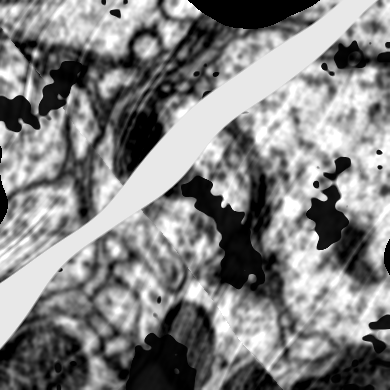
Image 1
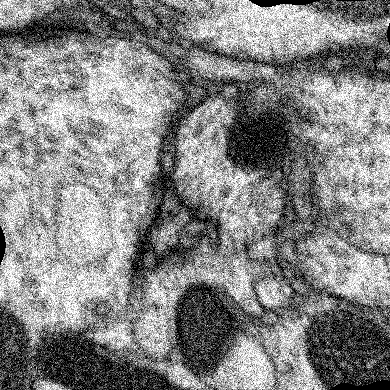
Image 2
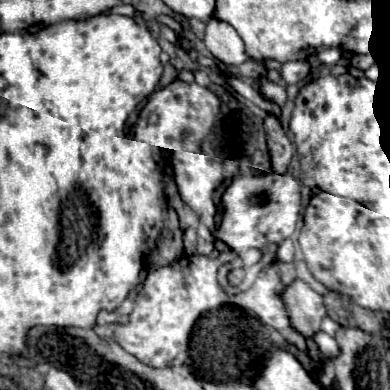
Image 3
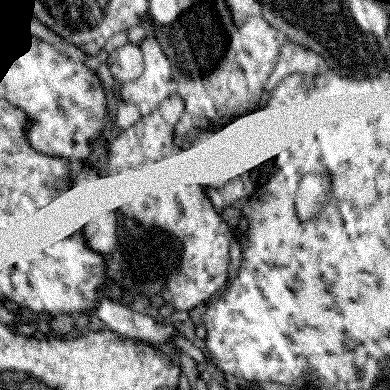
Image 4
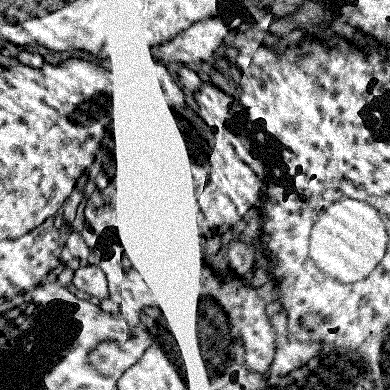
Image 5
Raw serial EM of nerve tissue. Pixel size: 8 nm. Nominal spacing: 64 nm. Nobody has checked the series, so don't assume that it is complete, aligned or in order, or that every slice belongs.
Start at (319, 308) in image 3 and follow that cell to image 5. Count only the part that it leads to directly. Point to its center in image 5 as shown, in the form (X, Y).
(91, 279)

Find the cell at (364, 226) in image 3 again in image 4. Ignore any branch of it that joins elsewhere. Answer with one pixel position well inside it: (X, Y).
(65, 99)

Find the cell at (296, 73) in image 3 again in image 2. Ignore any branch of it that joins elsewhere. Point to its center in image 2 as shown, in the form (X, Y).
(333, 62)

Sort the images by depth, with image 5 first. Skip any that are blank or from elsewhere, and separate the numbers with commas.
5, 2, 4, 1, 3

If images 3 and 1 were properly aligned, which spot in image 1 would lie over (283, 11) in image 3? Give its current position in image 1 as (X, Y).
(81, 7)

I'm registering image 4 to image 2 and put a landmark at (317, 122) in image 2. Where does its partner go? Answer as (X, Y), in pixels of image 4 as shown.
(78, 265)

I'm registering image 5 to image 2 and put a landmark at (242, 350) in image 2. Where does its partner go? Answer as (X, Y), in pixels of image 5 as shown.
(149, 369)

